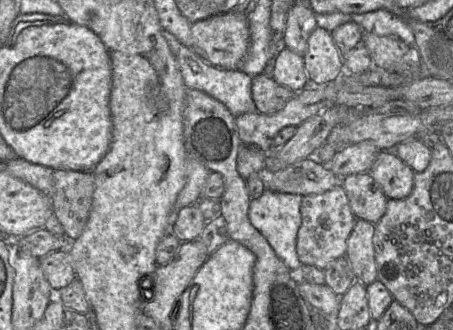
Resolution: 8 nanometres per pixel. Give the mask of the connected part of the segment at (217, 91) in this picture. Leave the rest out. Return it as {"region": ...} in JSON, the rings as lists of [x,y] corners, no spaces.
{"region":[[[163,29],[162,35],[166,39],[169,48],[176,59],[187,90],[195,89],[202,91],[220,101],[227,109],[229,109],[234,117],[256,111],[251,93],[252,76],[247,75],[238,69],[226,70],[212,66],[196,55],[190,48],[180,43],[178,39],[167,30]]]}

